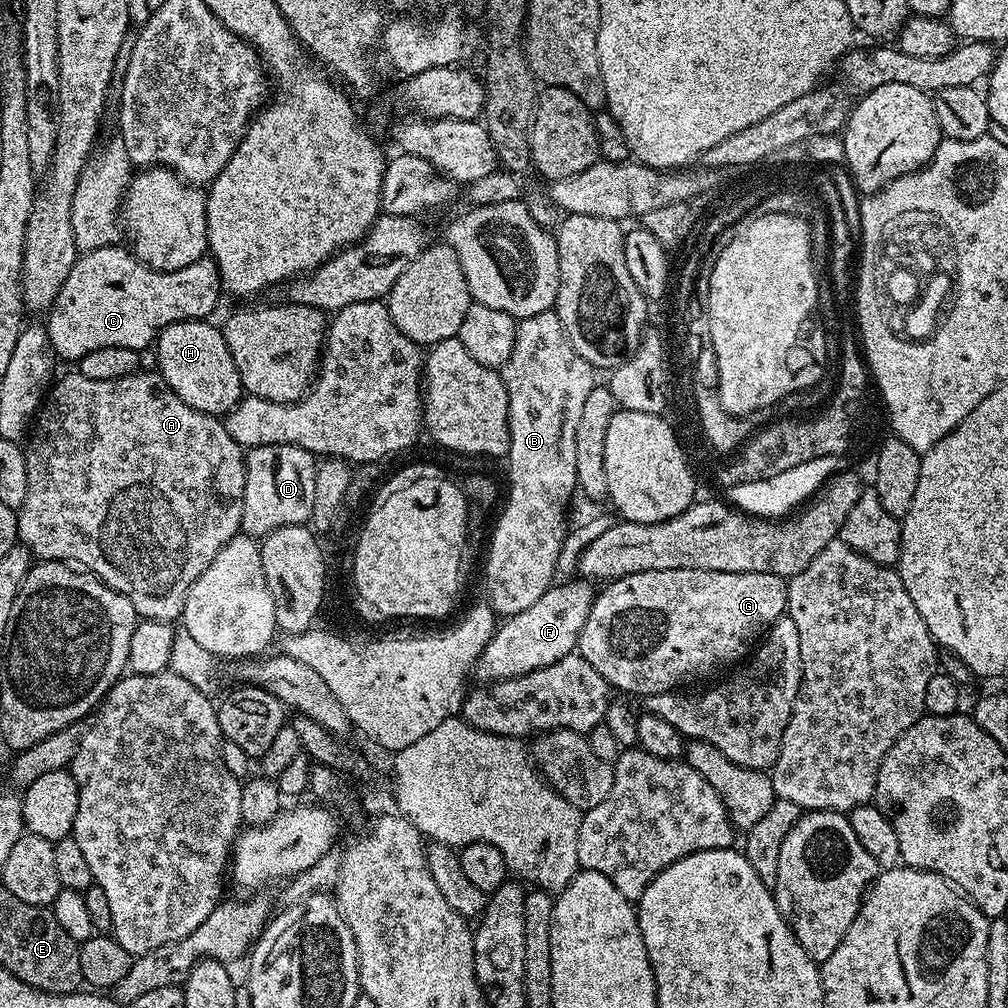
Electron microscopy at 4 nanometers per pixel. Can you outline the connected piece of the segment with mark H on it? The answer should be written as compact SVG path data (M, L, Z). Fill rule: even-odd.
M183 320L166 326L154 341L158 371L167 388L186 406L220 418L232 411L242 398L240 375L230 358L223 331L208 320Z

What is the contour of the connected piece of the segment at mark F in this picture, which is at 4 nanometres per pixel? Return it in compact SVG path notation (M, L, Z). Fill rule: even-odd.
M583 578L575 579L565 584L553 583L534 606L522 610L522 614L507 617L496 628L474 667L475 675L480 675L481 681L495 682L530 674L577 651L582 626L586 626L586 618L592 609L594 588Z

